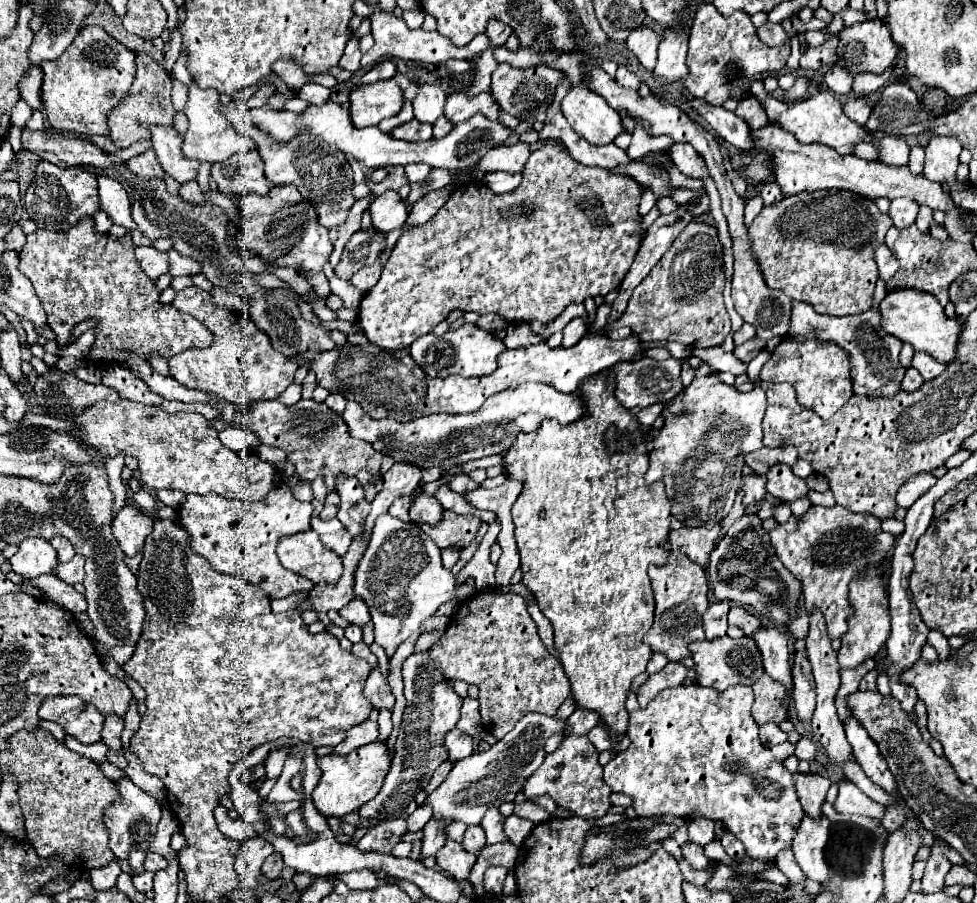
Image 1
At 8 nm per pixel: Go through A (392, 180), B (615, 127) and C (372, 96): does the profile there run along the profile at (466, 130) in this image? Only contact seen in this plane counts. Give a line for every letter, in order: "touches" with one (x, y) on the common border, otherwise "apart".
A: touches (396, 165)
B: apart
C: touches (356, 125)

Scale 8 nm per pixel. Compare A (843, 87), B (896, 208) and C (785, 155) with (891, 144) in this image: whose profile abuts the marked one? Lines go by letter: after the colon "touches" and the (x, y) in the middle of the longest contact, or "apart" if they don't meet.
A: apart
B: apart
C: touches (891, 165)

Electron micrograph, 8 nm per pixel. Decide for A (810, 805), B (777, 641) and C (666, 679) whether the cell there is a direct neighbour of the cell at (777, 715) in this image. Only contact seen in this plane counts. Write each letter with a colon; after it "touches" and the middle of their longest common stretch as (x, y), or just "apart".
A: apart
B: touches (783, 687)
C: apart

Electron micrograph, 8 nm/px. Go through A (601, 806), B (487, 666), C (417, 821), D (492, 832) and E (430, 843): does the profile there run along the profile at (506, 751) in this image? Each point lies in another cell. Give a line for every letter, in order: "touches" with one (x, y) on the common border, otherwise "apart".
A: touches (534, 771)
B: touches (522, 717)
C: touches (429, 808)
D: touches (485, 813)
E: touches (441, 819)

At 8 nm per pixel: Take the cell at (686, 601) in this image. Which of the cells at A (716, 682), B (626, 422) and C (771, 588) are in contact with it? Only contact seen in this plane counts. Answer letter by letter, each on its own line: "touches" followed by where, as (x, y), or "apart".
A: touches (690, 643)
B: touches (653, 599)
C: touches (708, 581)

